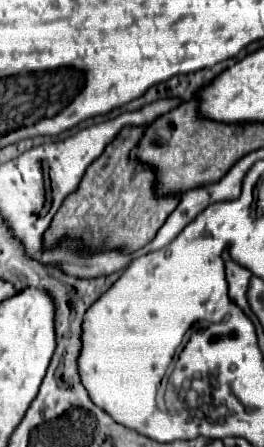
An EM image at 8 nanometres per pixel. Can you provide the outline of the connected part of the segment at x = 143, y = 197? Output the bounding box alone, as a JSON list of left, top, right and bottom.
[46,126,180,254]

